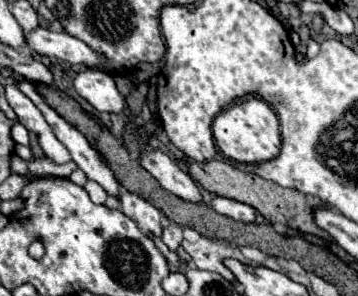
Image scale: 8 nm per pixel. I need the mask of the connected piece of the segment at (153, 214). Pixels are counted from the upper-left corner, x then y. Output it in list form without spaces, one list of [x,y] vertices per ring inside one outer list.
[[[121,190],[119,194],[119,200],[121,200],[121,206],[123,206],[123,212],[135,220],[135,224],[145,232],[145,234],[155,234],[155,236],[161,236],[161,210],[155,208],[151,202],[143,200],[139,194],[135,192],[129,192],[129,190]]]

